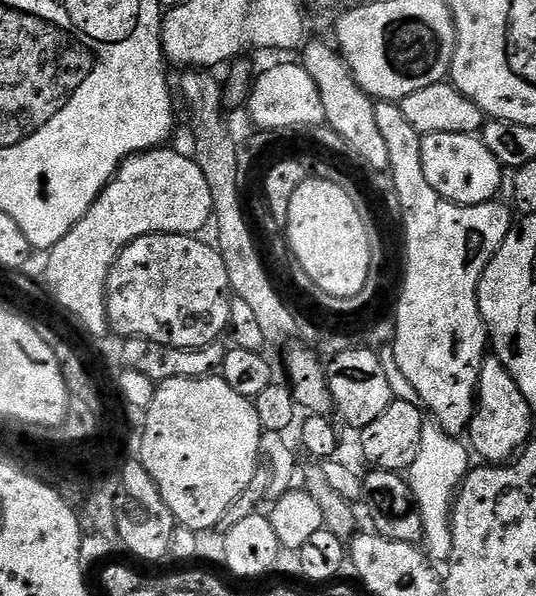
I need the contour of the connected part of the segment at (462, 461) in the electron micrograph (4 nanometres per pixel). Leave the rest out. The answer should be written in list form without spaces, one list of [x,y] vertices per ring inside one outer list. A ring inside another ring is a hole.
[[[423,418],[422,448],[420,453],[416,453],[416,461],[412,461],[408,472],[408,482],[412,493],[416,493],[418,504],[422,510],[426,530],[424,543],[431,556],[446,557],[450,554],[452,549],[450,516],[454,510],[458,489],[462,486],[463,479],[472,470],[470,459],[472,460],[471,448],[461,438],[447,433],[434,419]]]

